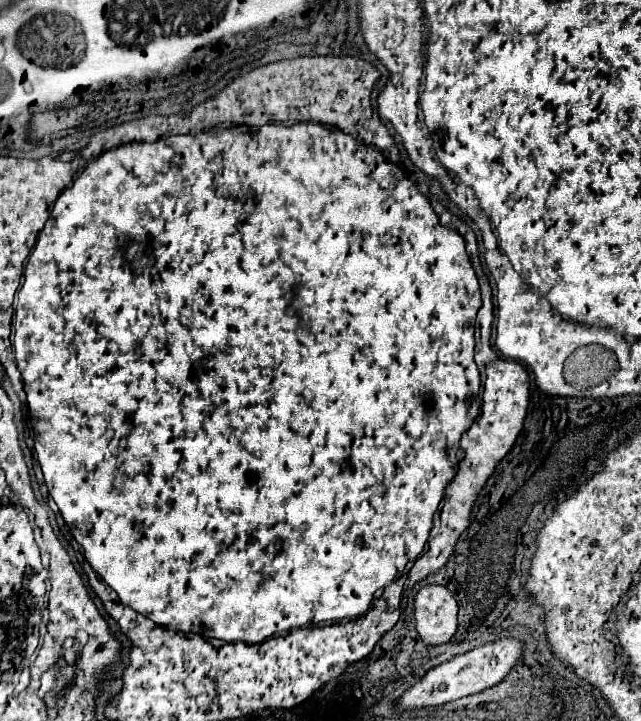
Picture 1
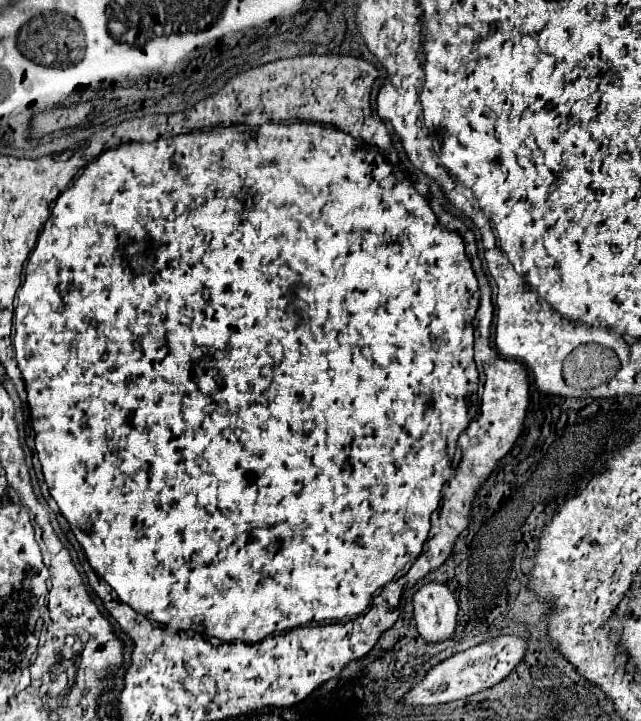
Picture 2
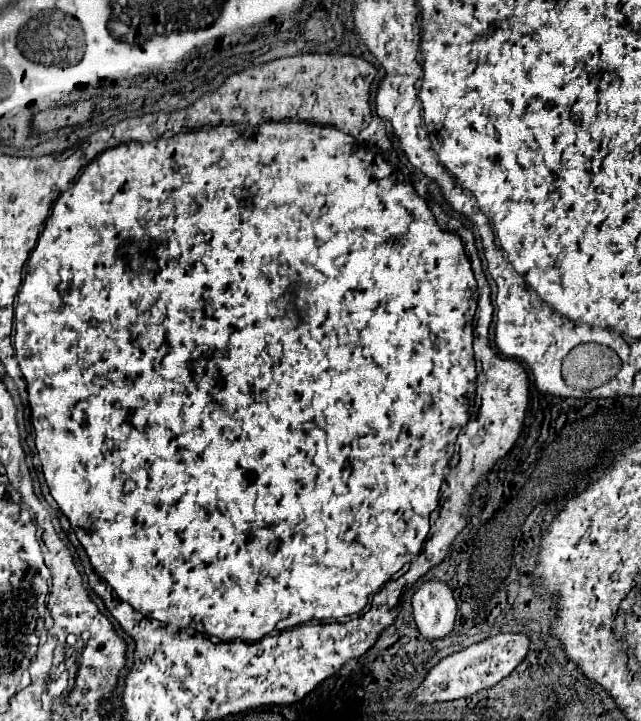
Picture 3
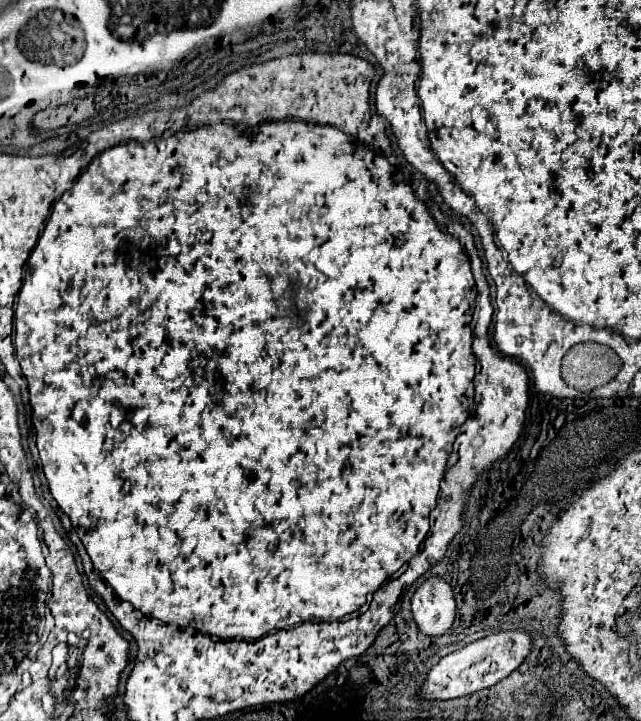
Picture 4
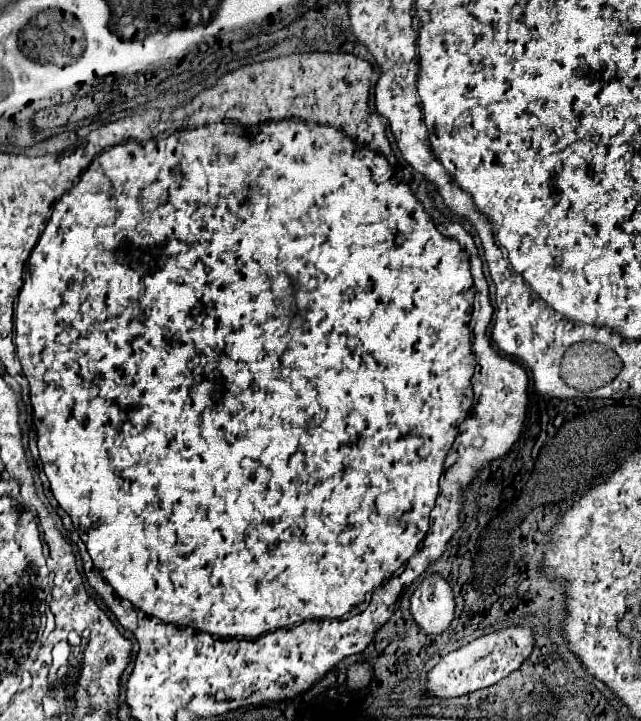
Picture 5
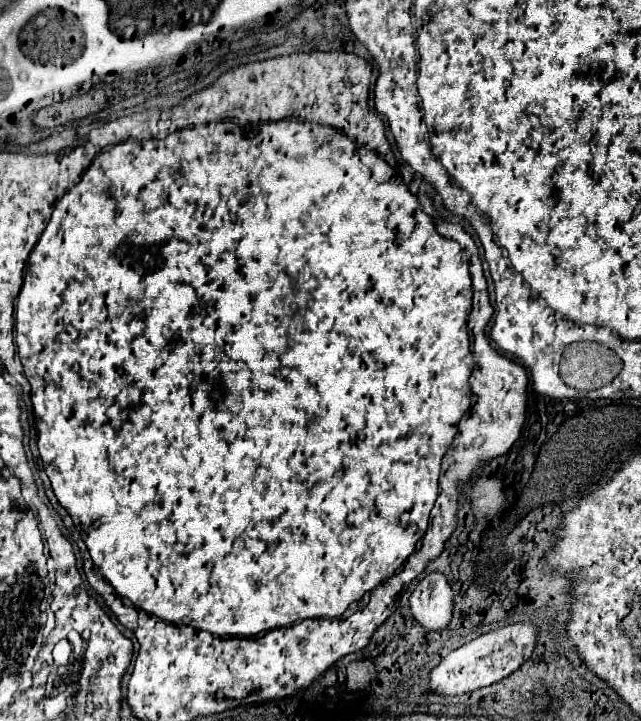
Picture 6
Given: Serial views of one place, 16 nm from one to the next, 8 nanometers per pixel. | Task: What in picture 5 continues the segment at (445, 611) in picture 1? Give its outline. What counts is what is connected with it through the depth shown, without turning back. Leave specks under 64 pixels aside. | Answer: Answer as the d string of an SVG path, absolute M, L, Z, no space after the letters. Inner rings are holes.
M434 574L428 576L412 594L412 616L424 634L442 634L454 620L454 594L448 582Z

